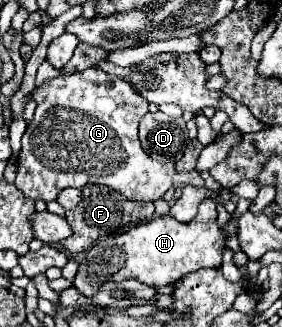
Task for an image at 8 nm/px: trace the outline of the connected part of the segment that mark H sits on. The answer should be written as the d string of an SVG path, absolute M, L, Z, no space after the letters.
M204 199L198 207L198 215L188 223L180 223L172 219L170 215L162 215L154 221L146 221L140 225L130 227L126 233L112 237L108 243L94 245L86 259L80 263L80 269L74 277L74 287L86 295L92 297L98 287L106 281L124 281L124 279L138 279L144 285L162 287L180 281L184 275L192 273L194 269L202 267L214 267L218 269L222 265L222 255L226 249L226 233L234 235L238 231L238 219L248 211L250 201L240 199L236 211L230 215L230 221L224 229L220 229L216 217L216 203L210 199Z

